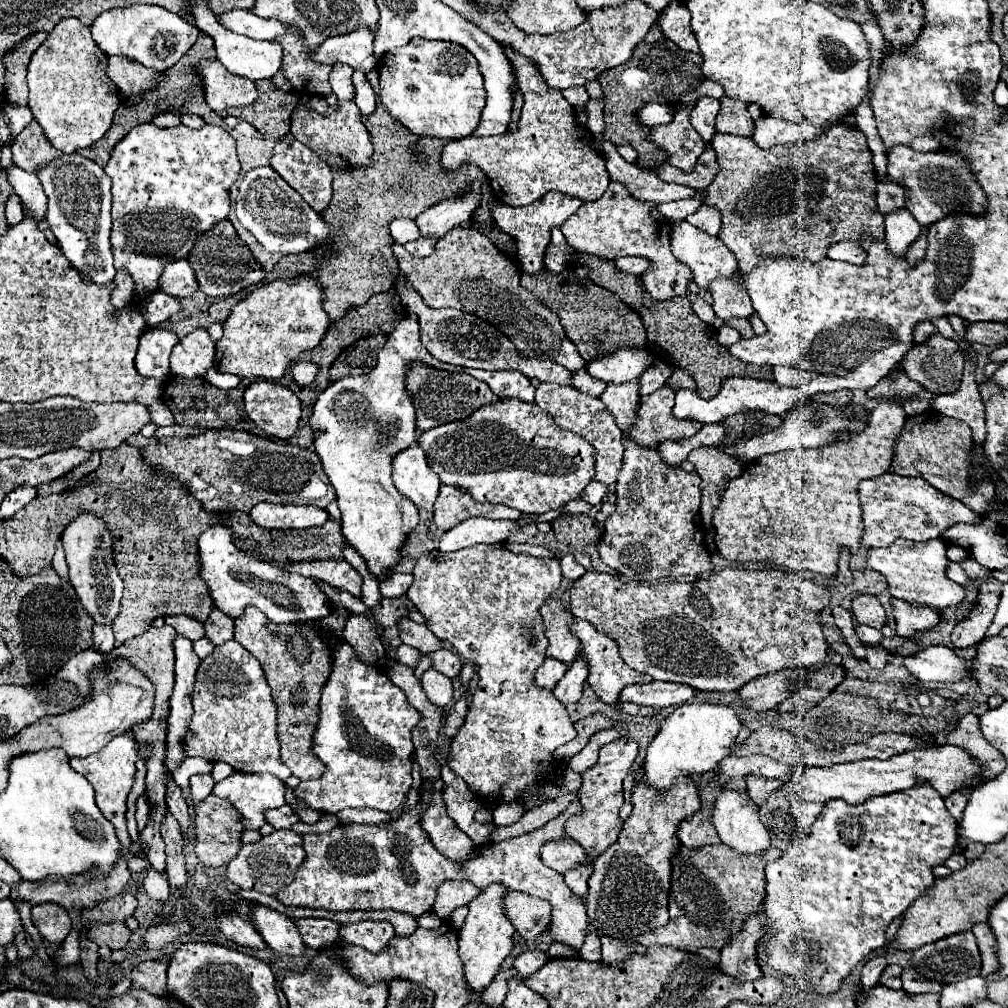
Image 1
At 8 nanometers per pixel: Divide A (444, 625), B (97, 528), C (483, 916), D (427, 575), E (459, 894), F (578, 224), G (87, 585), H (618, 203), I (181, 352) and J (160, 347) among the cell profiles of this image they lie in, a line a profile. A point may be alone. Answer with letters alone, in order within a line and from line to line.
A D
B G
C
E
F H
I
J

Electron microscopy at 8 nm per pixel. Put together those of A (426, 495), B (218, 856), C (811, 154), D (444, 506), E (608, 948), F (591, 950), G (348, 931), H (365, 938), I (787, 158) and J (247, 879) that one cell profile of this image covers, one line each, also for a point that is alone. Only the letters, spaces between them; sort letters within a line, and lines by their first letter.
A
B
C I
D
E
F
G H
J

